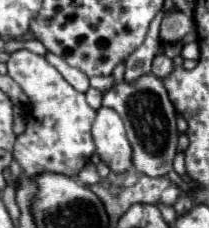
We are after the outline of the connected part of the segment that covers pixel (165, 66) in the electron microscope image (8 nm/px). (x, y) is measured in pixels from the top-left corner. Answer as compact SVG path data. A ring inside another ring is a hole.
M157 55L153 59L153 75L157 75L159 79L165 79L169 75L169 71L173 71L173 61L165 55Z

